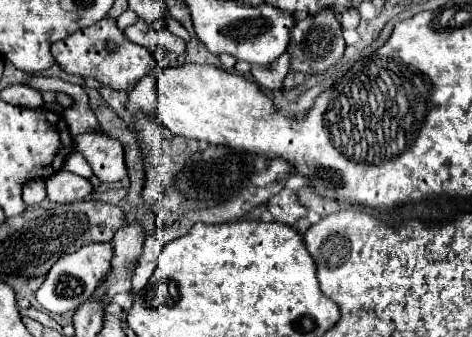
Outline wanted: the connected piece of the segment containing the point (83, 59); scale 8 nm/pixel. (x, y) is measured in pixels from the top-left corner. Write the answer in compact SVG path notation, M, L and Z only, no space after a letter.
M104 17L102 21L86 29L78 29L66 39L56 41L52 45L52 55L66 73L80 75L80 77L92 77L114 91L128 91L130 83L136 83L144 75L148 75L148 61L150 61L150 71L156 67L154 55L148 53L146 47L140 47L124 39L122 31L116 27L116 21L110 17Z

